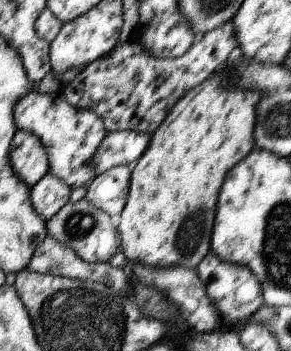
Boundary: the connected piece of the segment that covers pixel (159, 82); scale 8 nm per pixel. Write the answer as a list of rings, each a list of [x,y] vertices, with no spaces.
[[[232,21],[224,26],[211,30],[197,38],[194,44],[186,50],[186,54],[176,58],[159,59],[146,52],[136,40],[124,42],[112,50],[108,56],[91,62],[73,81],[64,86],[64,96],[74,107],[80,110],[93,110],[104,123],[107,132],[135,130],[144,134],[154,134],[168,116],[174,104],[206,78],[210,78],[216,70],[221,69],[231,55],[238,51],[238,39],[232,28]]]

